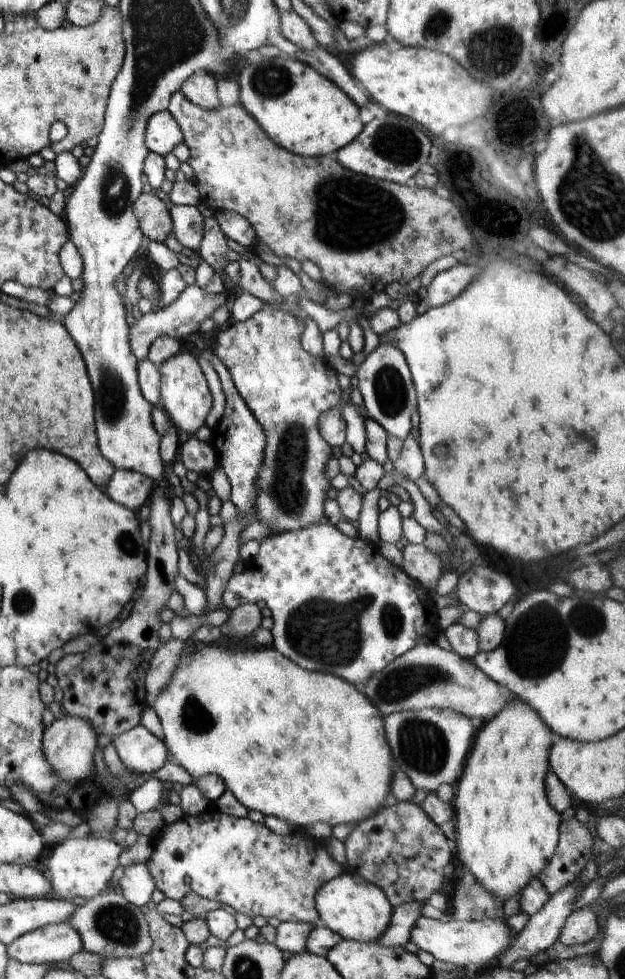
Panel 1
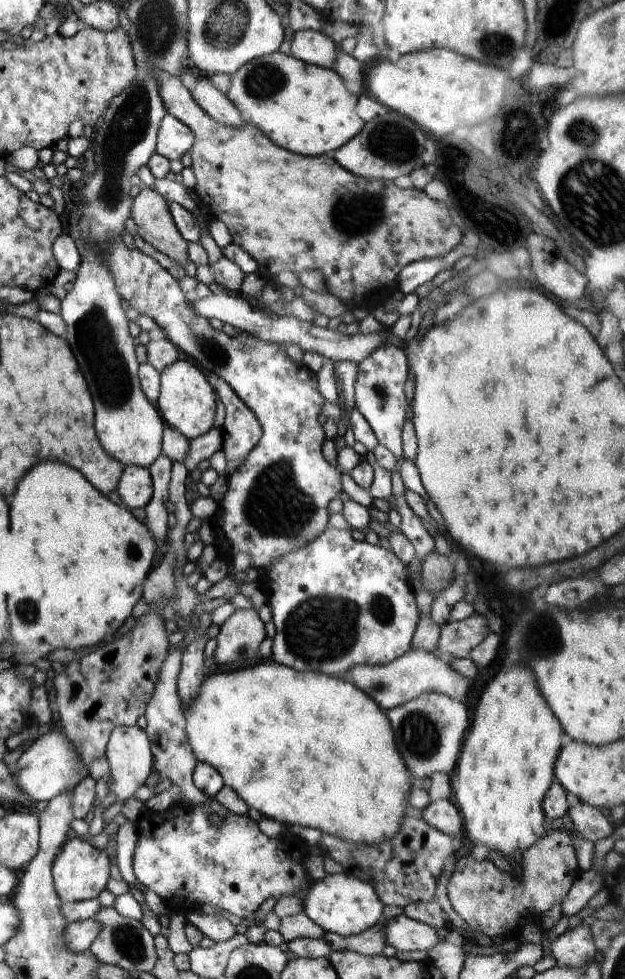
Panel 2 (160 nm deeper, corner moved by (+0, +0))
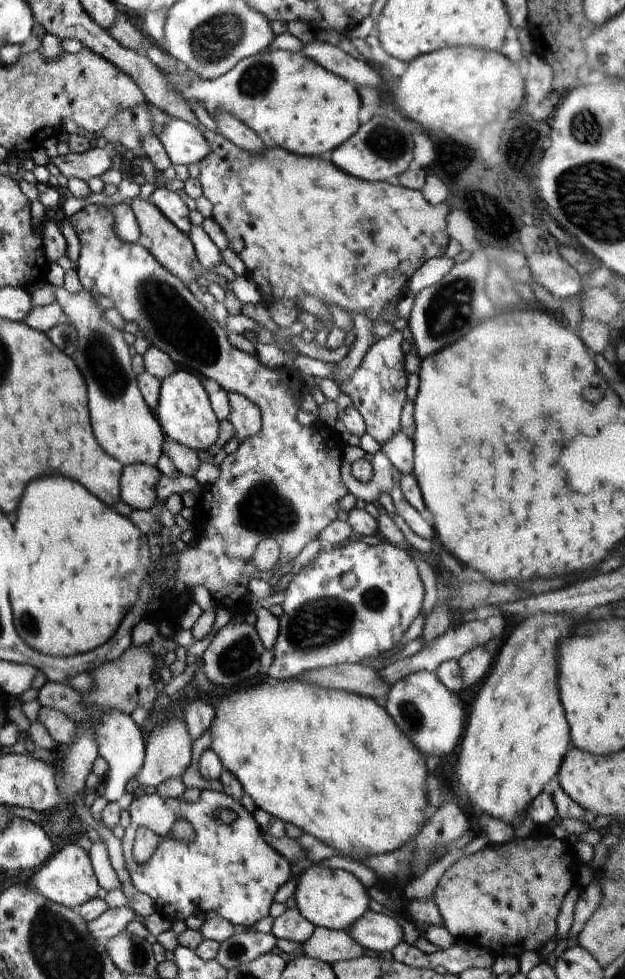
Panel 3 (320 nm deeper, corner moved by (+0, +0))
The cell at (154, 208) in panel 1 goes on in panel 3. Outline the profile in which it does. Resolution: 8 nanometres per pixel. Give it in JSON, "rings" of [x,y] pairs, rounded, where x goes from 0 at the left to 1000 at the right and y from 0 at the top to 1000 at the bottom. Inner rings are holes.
{"rings":[[[218,201],[213,203],[210,211],[214,216],[226,239],[237,241],[240,247],[243,247],[242,253],[238,253],[243,261],[248,261],[250,266],[262,274],[267,274],[278,282],[283,282],[296,291],[314,286],[326,277],[326,274],[310,257],[310,252],[301,240],[288,237],[272,225],[251,215],[250,210],[238,205],[238,202],[227,204]]]}

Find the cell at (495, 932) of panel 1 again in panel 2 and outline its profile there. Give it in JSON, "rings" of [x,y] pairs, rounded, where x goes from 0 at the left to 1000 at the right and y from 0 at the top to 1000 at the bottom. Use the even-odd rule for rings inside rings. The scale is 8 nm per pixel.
{"rings":[[[650,935],[635,936],[630,940],[621,939],[613,946],[613,953],[618,966],[630,966],[634,970],[650,970],[650,972],[659,972],[659,970],[685,972],[701,961],[712,961],[699,950],[683,944],[659,940]]]}

